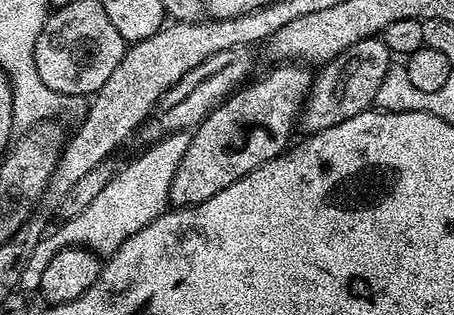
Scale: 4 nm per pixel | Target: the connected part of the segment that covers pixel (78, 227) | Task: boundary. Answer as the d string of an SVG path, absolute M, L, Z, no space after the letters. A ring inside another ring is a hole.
M187 130L169 134L161 143L153 145L149 151L144 151L133 163L117 170L112 180L78 213L78 217L63 220L60 228L49 230L30 255L29 263L22 272L19 290L24 293L39 292L42 269L50 265L50 257L67 247L82 247L98 256L113 255L138 229L146 229L150 221L164 214L169 206L170 181L174 181L174 172L178 169L178 161L186 153L186 145L190 145L191 134Z

